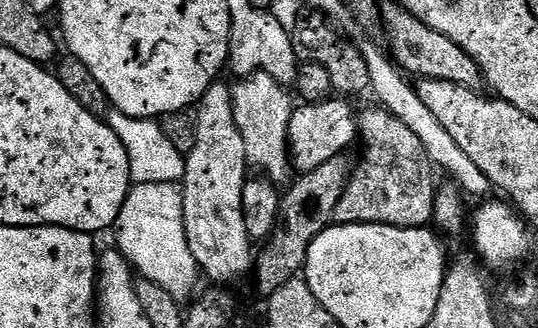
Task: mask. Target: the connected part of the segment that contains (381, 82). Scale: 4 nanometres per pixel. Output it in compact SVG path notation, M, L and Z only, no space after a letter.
M367 41L360 44L361 55L367 61L368 72L371 75L370 92L377 99L376 102L386 111L392 113L393 116L399 118L399 121L406 125L411 133L419 139L419 143L423 145L424 152L427 153L429 162L432 163L438 170L443 169L449 173L453 179L452 182L464 193L471 194L478 199L488 198L490 192L493 191L493 186L486 174L483 173L475 161L467 155L452 140L451 133L440 124L439 119L435 117L435 113L431 109L427 109L423 101L420 100L416 88L407 80L409 80L402 70L373 43Z

